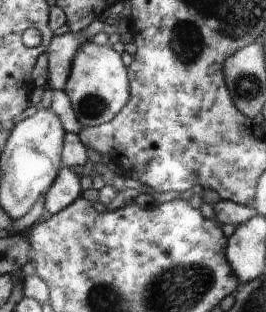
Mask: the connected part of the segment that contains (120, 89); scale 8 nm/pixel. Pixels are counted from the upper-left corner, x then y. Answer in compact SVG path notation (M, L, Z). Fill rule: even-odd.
M90 41L78 51L74 59L72 75L65 92L70 97L77 119L84 126L92 127L114 121L129 104L132 89L129 67L126 67L122 53L109 44L98 45Z

